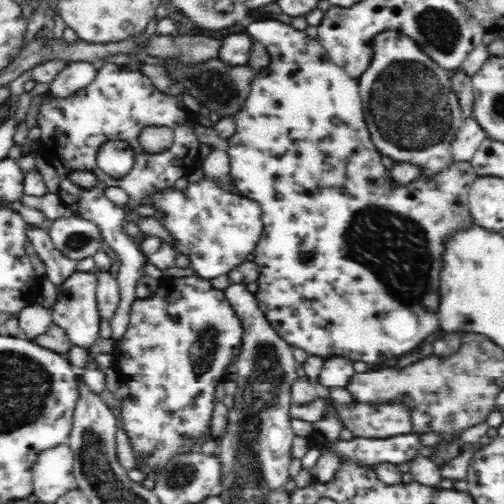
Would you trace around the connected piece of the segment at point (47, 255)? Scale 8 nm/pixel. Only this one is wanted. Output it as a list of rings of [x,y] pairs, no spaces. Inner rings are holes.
[[[30,225],[26,233],[37,256],[45,264],[46,276],[55,284],[57,294],[62,294],[62,284],[66,284],[66,280],[76,272],[77,260],[64,255],[64,252],[54,246],[51,236],[43,227]]]

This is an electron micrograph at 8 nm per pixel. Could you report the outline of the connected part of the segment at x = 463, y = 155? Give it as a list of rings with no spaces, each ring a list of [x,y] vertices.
[[[465,116],[455,140],[451,143],[451,153],[455,162],[471,162],[485,139],[487,135],[484,129],[480,128],[471,116]]]

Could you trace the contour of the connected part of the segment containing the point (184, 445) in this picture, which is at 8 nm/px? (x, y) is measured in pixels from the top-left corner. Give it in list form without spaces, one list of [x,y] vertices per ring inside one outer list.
[[[196,274],[177,278],[161,278],[159,289],[153,295],[132,301],[129,310],[128,330],[122,340],[118,341],[116,353],[111,358],[110,365],[123,377],[124,383],[130,388],[130,394],[122,400],[122,413],[120,414],[122,416],[122,428],[124,428],[126,436],[130,438],[128,444],[130,444],[130,448],[133,450],[135,460],[150,471],[150,477],[162,473],[167,468],[167,462],[172,460],[174,456],[199,452],[199,448],[202,445],[200,444],[200,438],[206,436],[206,432],[211,428],[216,390],[225,381],[224,374],[226,374],[226,370],[237,364],[238,356],[241,354],[245,328],[243,328],[240,317],[234,311],[234,307],[230,304],[228,298],[226,298],[225,291],[212,286],[211,281]]]

